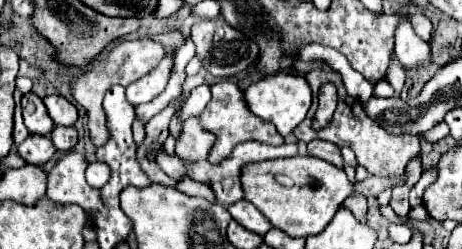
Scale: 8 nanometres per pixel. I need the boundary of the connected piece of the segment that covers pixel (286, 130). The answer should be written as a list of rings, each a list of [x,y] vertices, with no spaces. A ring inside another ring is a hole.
[[[283,71],[281,73],[267,75],[265,79],[253,83],[245,91],[245,97],[247,97],[249,109],[257,117],[261,117],[265,121],[271,121],[283,137],[289,135],[307,117],[307,111],[309,111],[311,101],[313,101],[313,93],[311,93],[311,87],[309,87],[305,75],[299,75],[299,73],[283,73]]]

